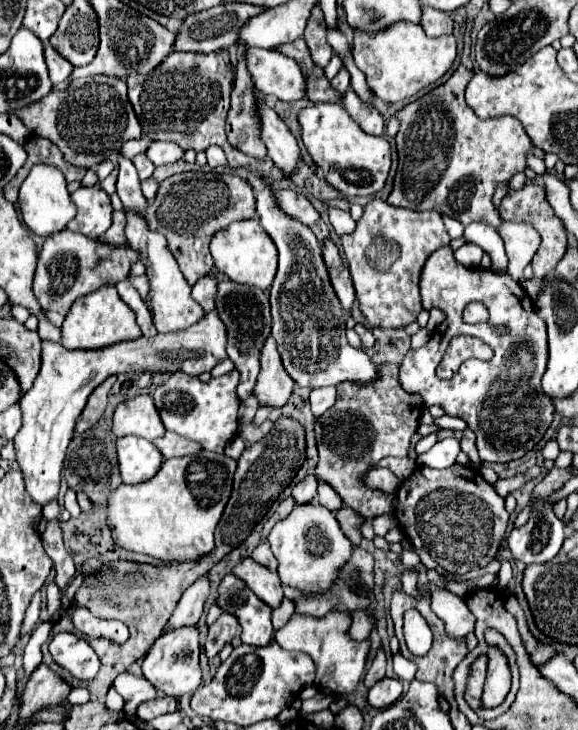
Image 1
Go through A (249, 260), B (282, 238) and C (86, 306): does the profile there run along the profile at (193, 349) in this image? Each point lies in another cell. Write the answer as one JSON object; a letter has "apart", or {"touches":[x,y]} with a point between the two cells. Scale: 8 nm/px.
{"A":"apart","B":"apart","C":{"touches":[98,348]}}

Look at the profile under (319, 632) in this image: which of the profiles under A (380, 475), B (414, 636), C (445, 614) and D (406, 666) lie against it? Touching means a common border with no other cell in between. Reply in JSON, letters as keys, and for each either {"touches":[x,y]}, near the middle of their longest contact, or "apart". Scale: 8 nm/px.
{"A":"apart","B":"apart","C":"apart","D":"apart"}

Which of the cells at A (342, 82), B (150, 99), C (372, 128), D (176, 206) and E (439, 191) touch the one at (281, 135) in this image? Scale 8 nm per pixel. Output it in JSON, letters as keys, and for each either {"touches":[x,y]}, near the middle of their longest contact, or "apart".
{"A":"apart","B":{"touches":[275,164]},"C":"apart","D":"apart","E":"apart"}

